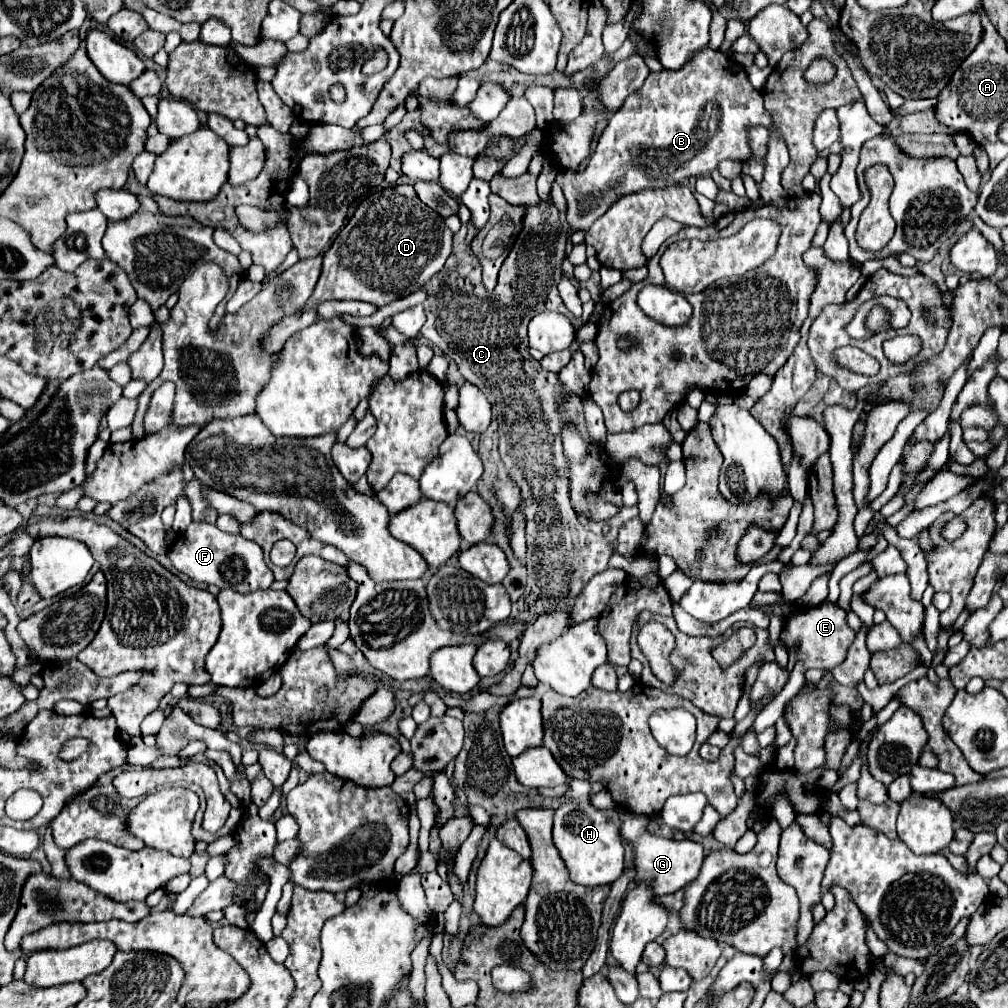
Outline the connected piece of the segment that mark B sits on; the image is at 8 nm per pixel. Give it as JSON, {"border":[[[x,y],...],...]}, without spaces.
{"border":[[[703,47],[679,71],[663,69],[659,73],[649,73],[643,87],[631,93],[625,99],[623,107],[609,119],[587,167],[583,171],[559,169],[555,179],[561,185],[563,195],[567,199],[567,221],[571,229],[587,231],[623,195],[631,195],[643,189],[663,189],[663,187],[679,185],[683,179],[689,179],[689,177],[709,177],[711,171],[723,159],[731,159],[739,163],[749,161],[753,157],[749,137],[747,137],[747,129],[751,125],[755,127],[763,125],[769,131],[767,155],[763,157],[763,167],[765,167],[763,180],[759,184],[759,190],[763,190],[761,197],[765,199],[767,205],[783,209],[789,203],[789,195],[783,191],[783,185],[781,185],[781,173],[789,163],[787,143],[783,143],[771,111],[763,107],[763,95],[749,83],[747,71],[725,53],[715,51],[711,47]]]}

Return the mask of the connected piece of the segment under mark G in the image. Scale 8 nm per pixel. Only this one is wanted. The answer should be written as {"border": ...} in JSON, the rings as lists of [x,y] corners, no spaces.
{"border":[[[627,813],[625,815],[625,825],[621,829],[621,837],[631,845],[633,849],[633,867],[635,867],[635,883],[649,883],[653,893],[665,895],[665,893],[675,893],[689,885],[701,869],[703,863],[703,845],[683,839],[667,839],[667,837],[657,837],[647,831],[647,815],[635,815]]]}

